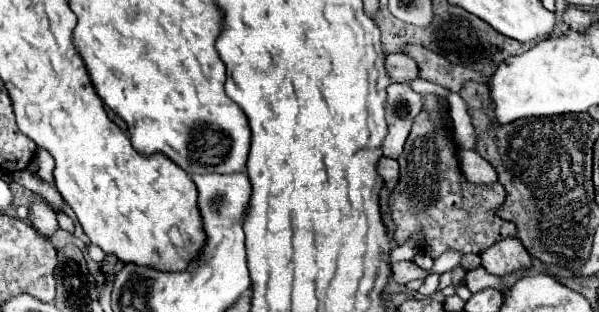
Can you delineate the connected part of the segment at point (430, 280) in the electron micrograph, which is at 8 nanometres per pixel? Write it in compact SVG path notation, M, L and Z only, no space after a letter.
M431 274L431 276L425 278L425 284L419 288L419 294L431 296L431 294L437 292L437 288L439 288L439 276L437 274Z

